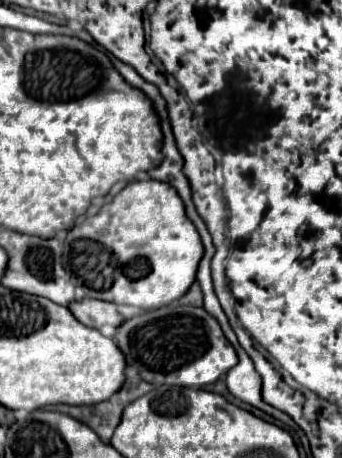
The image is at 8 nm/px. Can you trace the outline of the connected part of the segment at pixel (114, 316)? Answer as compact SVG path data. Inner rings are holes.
M80 298L78 302L72 302L68 308L84 326L90 328L100 328L102 324L112 324L118 326L124 322L124 318L118 314L116 304L112 302L102 302L102 300L90 300L90 298Z

